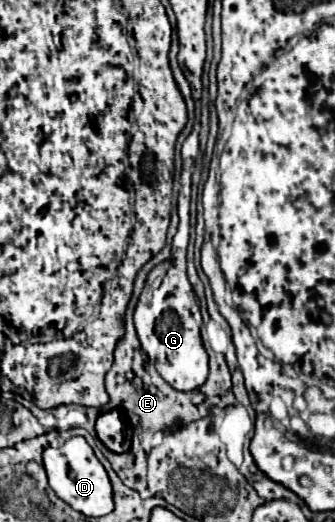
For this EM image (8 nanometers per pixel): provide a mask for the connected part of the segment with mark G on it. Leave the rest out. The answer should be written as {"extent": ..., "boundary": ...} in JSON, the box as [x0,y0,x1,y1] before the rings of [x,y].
{"extent":[133,177,209,391],"boundary":[[[181,177],[181,193],[179,193],[179,229],[173,237],[171,257],[163,261],[161,265],[153,267],[149,273],[149,283],[145,281],[145,287],[141,291],[139,303],[135,307],[133,319],[137,337],[141,341],[143,351],[149,357],[149,363],[155,365],[159,375],[175,389],[179,391],[193,391],[201,387],[207,379],[209,367],[207,367],[207,351],[201,343],[199,327],[201,327],[201,313],[197,305],[195,291],[187,279],[185,269],[185,255],[187,255],[187,243],[189,243],[189,195],[191,195],[191,177]]]}

